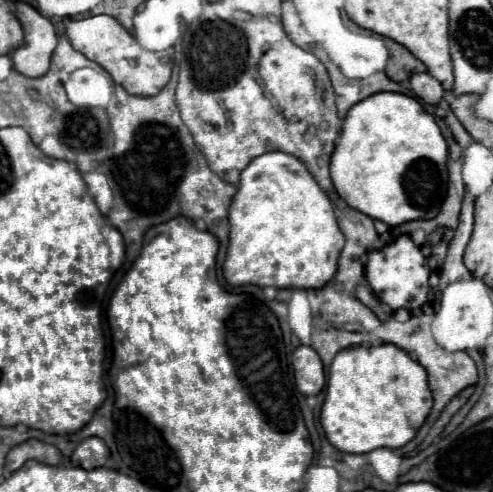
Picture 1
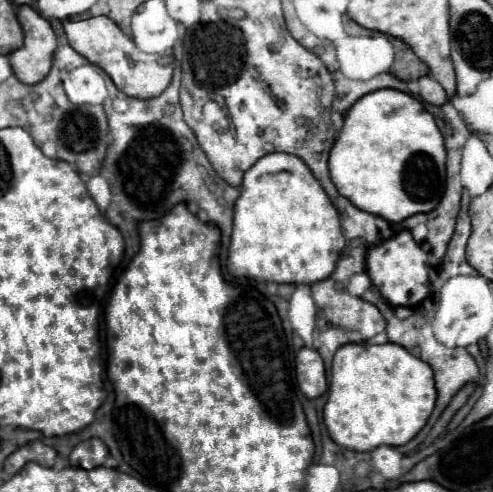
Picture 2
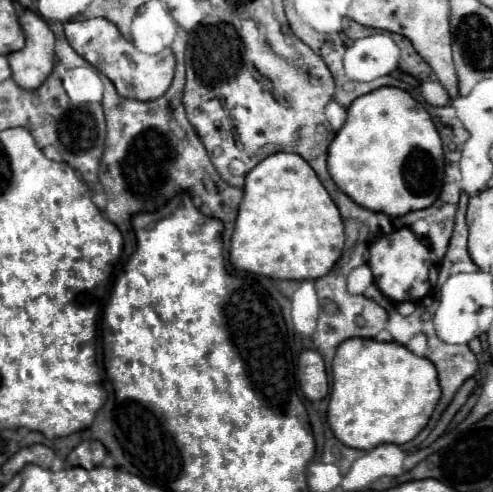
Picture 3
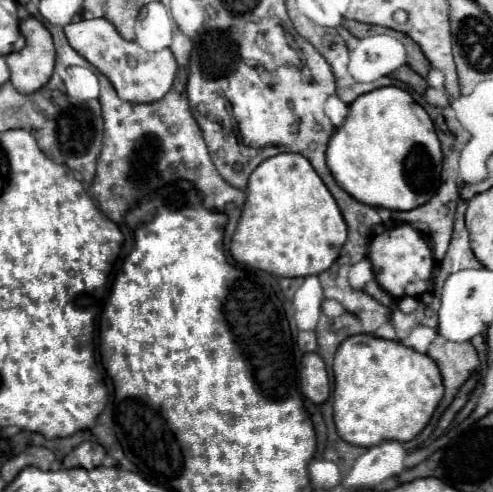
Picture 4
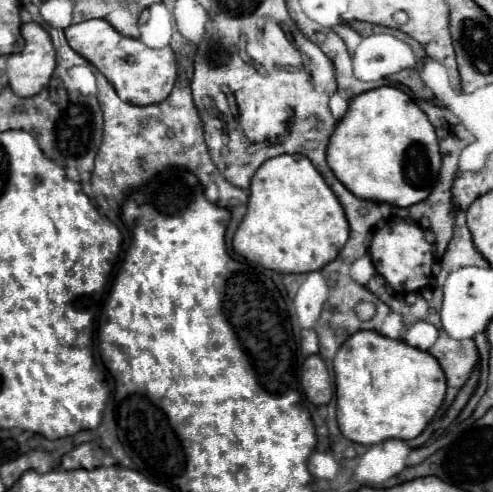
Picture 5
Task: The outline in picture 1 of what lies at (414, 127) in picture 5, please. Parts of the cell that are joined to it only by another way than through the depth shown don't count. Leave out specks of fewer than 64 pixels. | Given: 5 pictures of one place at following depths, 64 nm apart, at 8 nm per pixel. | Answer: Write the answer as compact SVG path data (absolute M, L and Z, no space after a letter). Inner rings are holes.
M378 92L348 110L330 174L350 208L388 226L400 226L412 220L430 220L440 212L448 188L446 160L446 140L420 102L406 94Z

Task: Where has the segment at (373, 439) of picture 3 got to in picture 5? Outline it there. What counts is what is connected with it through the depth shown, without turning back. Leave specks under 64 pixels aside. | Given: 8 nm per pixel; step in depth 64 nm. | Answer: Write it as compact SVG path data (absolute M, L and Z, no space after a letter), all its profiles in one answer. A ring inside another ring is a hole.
M370 330L356 332L340 346L334 358L334 374L340 432L364 446L390 438L416 438L434 418L446 394L444 372L432 354Z

